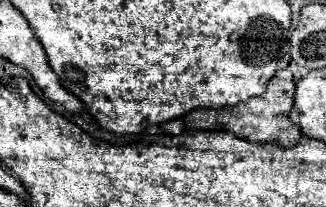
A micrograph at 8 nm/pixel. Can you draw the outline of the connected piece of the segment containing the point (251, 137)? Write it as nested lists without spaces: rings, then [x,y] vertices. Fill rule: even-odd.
[[[278,71],[272,79],[264,95],[252,97],[246,103],[238,103],[234,107],[224,109],[198,109],[192,113],[192,121],[186,121],[186,129],[190,131],[230,131],[240,139],[248,139],[252,143],[272,143],[290,149],[300,139],[300,127],[288,119],[288,113],[294,105],[294,79],[290,71]]]

